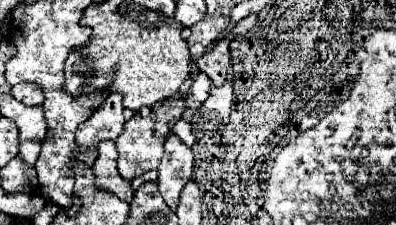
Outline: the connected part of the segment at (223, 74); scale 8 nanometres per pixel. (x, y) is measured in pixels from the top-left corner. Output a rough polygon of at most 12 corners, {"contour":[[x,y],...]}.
{"contour":[[222,38],[196,60],[214,84],[230,80],[230,40]]}

